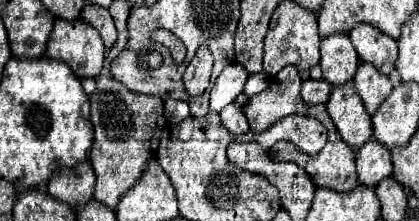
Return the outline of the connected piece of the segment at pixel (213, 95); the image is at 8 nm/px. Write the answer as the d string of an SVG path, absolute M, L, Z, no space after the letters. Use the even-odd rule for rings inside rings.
M240 64L226 66L220 72L220 76L216 78L216 84L210 92L210 110L220 112L224 106L232 104L234 98L242 92L246 78L248 78L248 74L242 70Z

